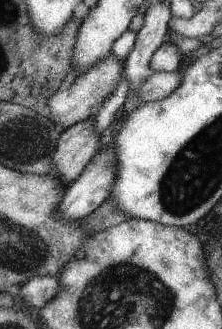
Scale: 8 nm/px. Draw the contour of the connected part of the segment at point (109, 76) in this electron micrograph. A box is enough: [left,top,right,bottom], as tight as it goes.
[49,53,125,129]

